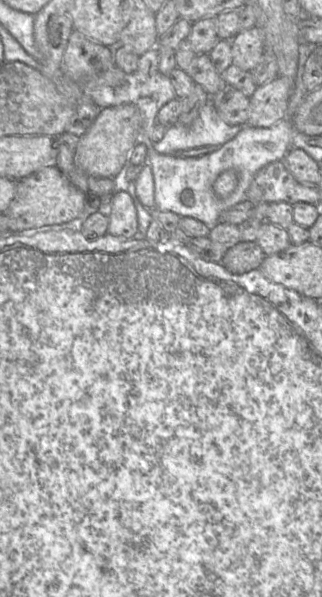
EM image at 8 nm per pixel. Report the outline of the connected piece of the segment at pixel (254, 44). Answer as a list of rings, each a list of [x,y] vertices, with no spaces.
[[[254,26],[238,32],[230,42],[232,64],[244,71],[253,70],[264,53],[264,32]]]

